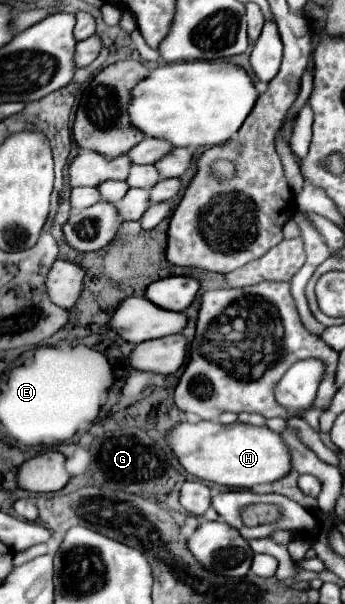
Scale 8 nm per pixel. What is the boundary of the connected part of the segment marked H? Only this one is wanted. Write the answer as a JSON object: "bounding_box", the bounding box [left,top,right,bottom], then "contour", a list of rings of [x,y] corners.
{"bounding_box":[166,420,290,488],"contour":[[[202,420],[196,424],[182,422],[166,432],[166,444],[172,448],[180,466],[204,482],[242,482],[242,484],[222,484],[232,488],[252,488],[254,484],[274,482],[290,472],[288,446],[282,442],[280,434],[266,426],[252,426],[244,422],[220,424],[212,420]]]}

